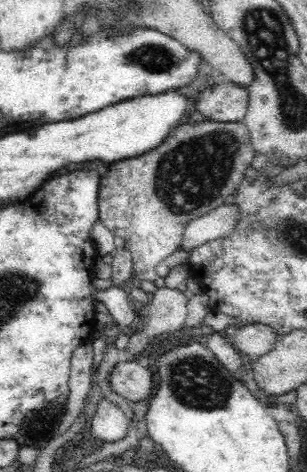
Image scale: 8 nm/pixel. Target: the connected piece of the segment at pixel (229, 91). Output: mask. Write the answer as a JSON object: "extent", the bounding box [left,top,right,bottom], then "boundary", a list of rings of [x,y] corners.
{"extent":[196,83,248,123],"boundary":[[[237,83],[215,84],[201,92],[196,99],[196,111],[205,119],[223,123],[241,122],[248,107],[248,88]]]}

